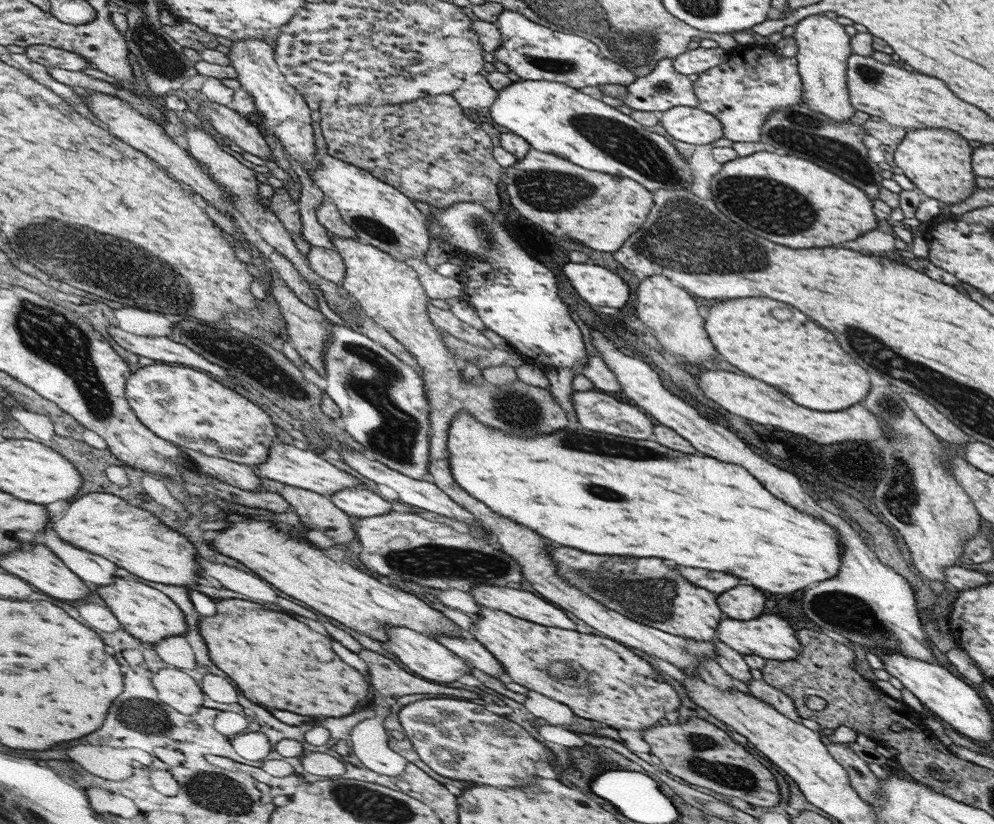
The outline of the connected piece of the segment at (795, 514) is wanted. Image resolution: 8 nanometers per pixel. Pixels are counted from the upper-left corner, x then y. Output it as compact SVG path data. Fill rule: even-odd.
M461 412L453 418L449 428L447 447L449 452L448 464L450 464L452 476L468 494L478 498L486 506L490 506L494 512L508 516L508 518L512 518L524 526L530 526L532 530L536 530L544 538L550 538L552 542L568 546L568 548L576 548L576 550L582 550L588 554L614 554L614 556L674 560L680 566L704 568L704 570L726 572L726 574L732 574L738 578L746 578L746 580L750 580L752 586L756 586L760 590L768 590L772 594L792 594L792 592L802 590L814 582L834 578L840 572L838 532L832 526L828 526L826 522L822 522L814 516L810 518L808 514L794 510L794 506L782 502L780 498L774 498L756 478L750 476L750 472L742 470L742 466L724 464L724 462L710 458L710 456L694 456L694 454L684 456L680 452L658 446L658 442L632 440L632 438L612 436L612 434L604 434L604 432L592 432L580 424L555 430L554 434L547 432L544 436L536 436L536 438L516 438L516 436L508 436L508 434L502 434L498 430L488 428L469 412Z

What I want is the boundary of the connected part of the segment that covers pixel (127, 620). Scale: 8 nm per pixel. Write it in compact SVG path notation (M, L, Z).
M114 577L110 584L100 586L97 592L126 632L141 640L144 645L153 646L163 638L183 636L186 632L182 610L170 600L169 595L146 583Z

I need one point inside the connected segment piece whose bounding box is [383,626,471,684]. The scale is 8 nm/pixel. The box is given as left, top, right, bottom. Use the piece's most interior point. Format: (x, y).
(426, 657)

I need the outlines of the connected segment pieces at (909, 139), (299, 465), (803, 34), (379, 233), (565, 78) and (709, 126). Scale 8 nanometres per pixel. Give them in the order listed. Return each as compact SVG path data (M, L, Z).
M917 128L908 130L902 142L895 146L894 160L902 174L928 198L943 204L956 204L968 198L976 189L978 176L973 171L973 148L965 138L947 128Z
M274 441L269 446L267 457L268 460L264 464L258 464L256 468L260 470L262 476L265 476L265 478L281 482L282 484L308 489L324 496L350 487L366 489L355 476L336 468L336 466L323 460L320 455L310 450L302 450L296 448L294 445Z
M822 13L803 18L794 25L794 38L798 45L795 56L798 61L798 72L803 84L803 102L812 110L821 112L834 120L846 122L855 118L847 87L847 59L852 54L850 38L845 26L836 19L828 18Z
M323 152L319 157L321 164L311 170L310 176L326 198L336 204L342 220L356 232L361 242L371 244L403 262L407 258L425 258L433 235L426 216L414 205L411 198L378 180L362 167L338 160L329 153Z
M503 9L496 25L501 34L500 50L492 52L490 58L506 64L521 79L561 82L576 89L584 86L627 86L637 79L632 71L606 58L595 42L573 32L555 31L510 9Z
M675 106L662 113L659 124L670 136L688 144L712 144L723 137L722 124L700 108Z

